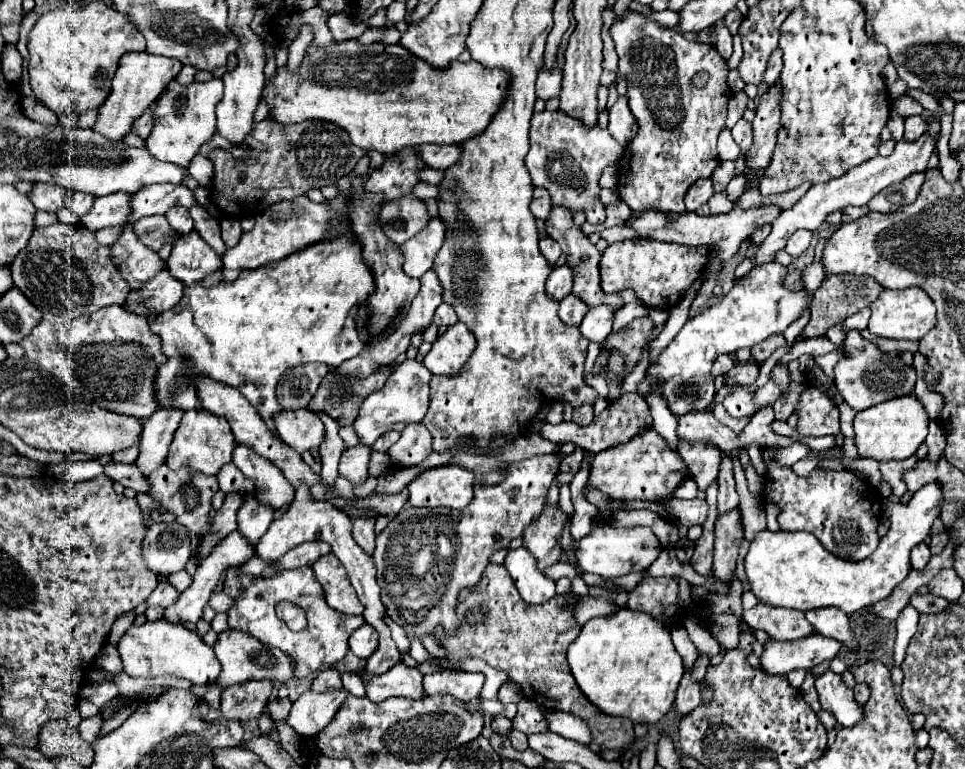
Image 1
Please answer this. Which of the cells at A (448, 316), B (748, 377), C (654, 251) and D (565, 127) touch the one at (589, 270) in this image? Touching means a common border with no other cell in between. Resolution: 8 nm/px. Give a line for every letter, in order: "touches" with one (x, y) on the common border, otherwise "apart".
A: apart
B: apart
C: touches (599, 280)
D: touches (564, 206)

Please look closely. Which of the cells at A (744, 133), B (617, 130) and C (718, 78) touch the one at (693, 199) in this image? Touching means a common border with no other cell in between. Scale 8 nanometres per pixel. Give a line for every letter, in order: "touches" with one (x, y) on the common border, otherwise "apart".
A: apart
B: apart
C: touches (689, 188)

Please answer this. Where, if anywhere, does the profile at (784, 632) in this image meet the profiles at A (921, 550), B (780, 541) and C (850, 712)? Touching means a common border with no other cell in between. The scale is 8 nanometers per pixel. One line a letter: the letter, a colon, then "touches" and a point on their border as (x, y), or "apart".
A: apart
B: touches (781, 607)
C: apart

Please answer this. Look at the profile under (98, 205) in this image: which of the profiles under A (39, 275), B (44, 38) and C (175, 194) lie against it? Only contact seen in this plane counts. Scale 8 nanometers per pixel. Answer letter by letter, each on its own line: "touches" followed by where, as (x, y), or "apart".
A: touches (85, 229)
B: apart
C: touches (129, 208)

